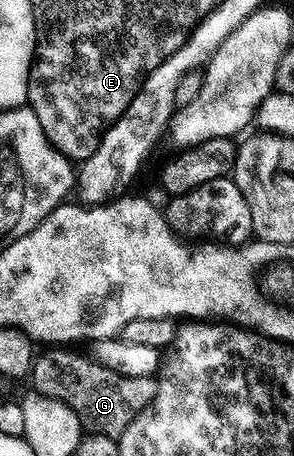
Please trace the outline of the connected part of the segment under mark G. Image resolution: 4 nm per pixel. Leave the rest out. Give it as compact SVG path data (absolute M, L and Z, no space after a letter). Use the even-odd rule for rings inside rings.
M52 346L44 350L41 356L39 353L32 361L31 387L43 396L70 406L85 433L97 432L103 436L118 438L137 414L152 401L156 389L155 379L152 376L123 376L114 370L106 370L106 366L102 366L89 355L79 356L72 351L76 350Z

